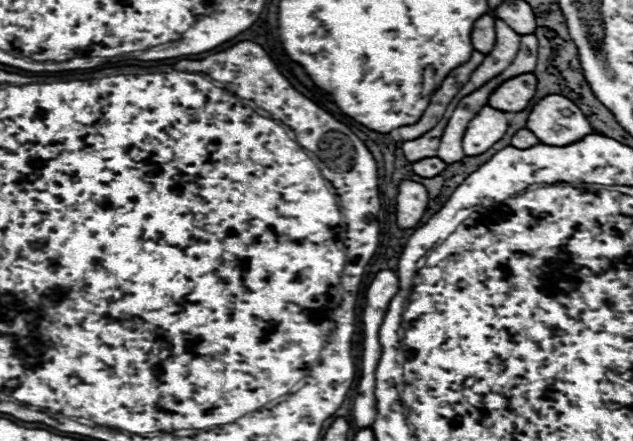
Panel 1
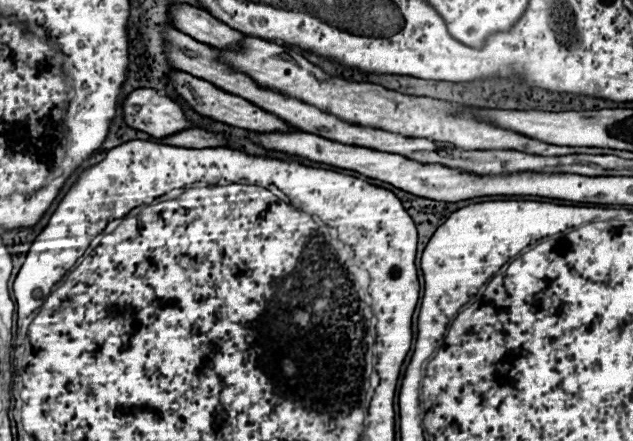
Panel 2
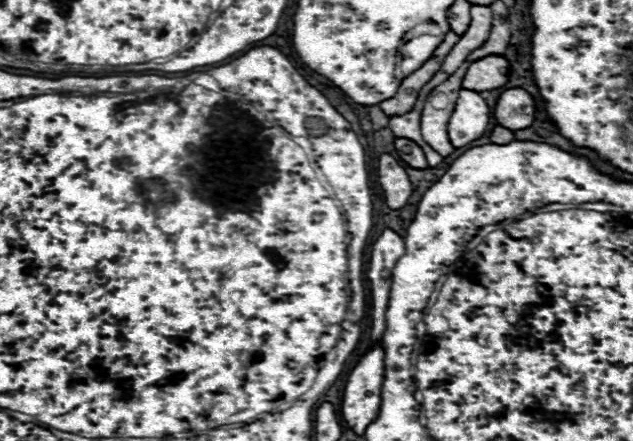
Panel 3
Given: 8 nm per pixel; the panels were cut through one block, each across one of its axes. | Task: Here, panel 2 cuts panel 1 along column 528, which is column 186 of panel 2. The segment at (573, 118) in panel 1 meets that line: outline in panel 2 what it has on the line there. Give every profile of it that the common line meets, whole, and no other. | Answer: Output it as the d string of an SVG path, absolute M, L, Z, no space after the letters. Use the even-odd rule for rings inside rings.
M138 88L124 100L124 120L136 130L144 130L154 138L168 138L192 128L192 120L184 114L182 104L152 88Z

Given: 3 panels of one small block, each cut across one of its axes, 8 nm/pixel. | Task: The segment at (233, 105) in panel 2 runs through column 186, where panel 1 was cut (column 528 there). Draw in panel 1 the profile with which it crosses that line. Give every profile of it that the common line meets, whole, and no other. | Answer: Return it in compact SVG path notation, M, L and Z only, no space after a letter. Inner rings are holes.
M524 74L524 76L516 76L508 82L504 82L502 86L498 86L488 104L496 110L504 110L504 112L522 112L528 102L534 98L536 92L536 76L534 74Z

